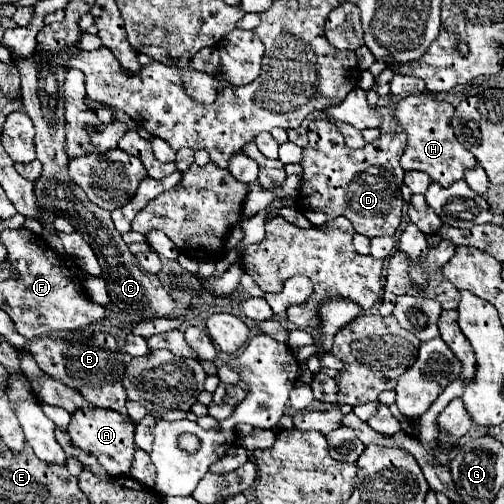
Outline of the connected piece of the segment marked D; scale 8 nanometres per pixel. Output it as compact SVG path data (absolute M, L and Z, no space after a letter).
M314 119L308 125L308 145L302 149L302 189L298 195L298 211L312 221L314 225L322 225L338 215L344 215L352 221L356 233L366 237L378 235L394 235L402 211L402 179L404 173L400 167L400 157L408 145L408 135L404 131L398 133L382 133L376 141L366 143L362 149L350 149L340 129L326 121Z

